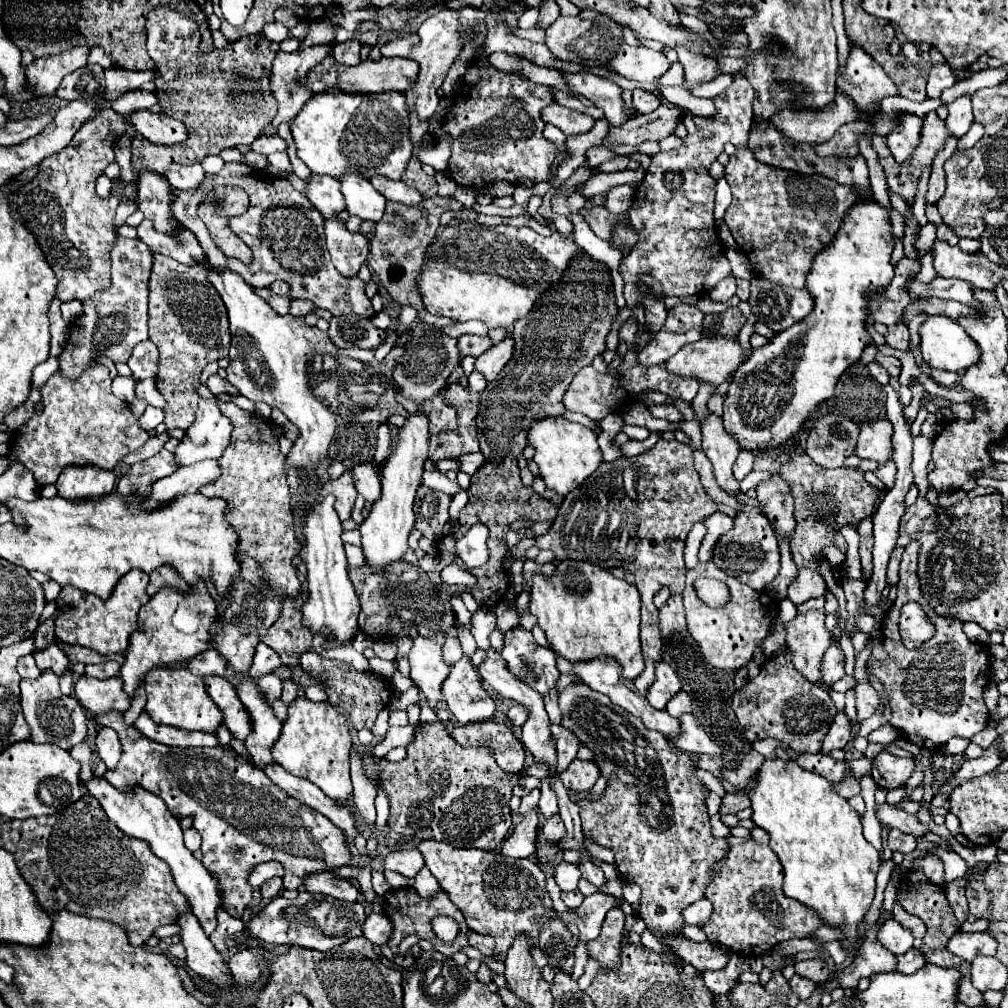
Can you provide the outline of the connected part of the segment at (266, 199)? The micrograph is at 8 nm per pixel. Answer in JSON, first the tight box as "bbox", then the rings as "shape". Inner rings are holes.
{"bbox":[172,164,376,318],"shape":[[[226,164],[224,170],[216,176],[204,180],[204,186],[196,192],[180,192],[174,198],[172,214],[178,222],[190,228],[204,252],[208,254],[208,262],[212,268],[234,270],[238,272],[250,286],[268,288],[274,280],[284,280],[290,284],[290,298],[304,298],[314,302],[318,308],[328,310],[334,316],[342,314],[360,314],[372,318],[376,312],[370,304],[370,298],[364,292],[364,282],[358,276],[342,276],[330,260],[324,240],[324,218],[318,210],[314,210],[312,202],[304,194],[292,188],[286,178],[276,178],[270,172],[250,168],[246,164]],[[218,186],[240,186],[250,196],[250,206],[246,214],[230,220],[230,228],[236,236],[244,238],[246,244],[254,252],[254,262],[244,266],[240,260],[226,260],[224,254],[214,246],[208,236],[208,228],[198,218],[198,204],[212,196]]]}

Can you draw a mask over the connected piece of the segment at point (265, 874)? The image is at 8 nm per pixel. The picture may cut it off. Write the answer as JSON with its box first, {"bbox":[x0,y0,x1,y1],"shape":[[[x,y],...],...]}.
{"bbox":[248,862,284,890],"shape":[[[262,862],[262,864],[256,864],[250,874],[248,874],[248,884],[258,890],[266,880],[274,878],[274,876],[282,876],[284,870],[278,862]]]}

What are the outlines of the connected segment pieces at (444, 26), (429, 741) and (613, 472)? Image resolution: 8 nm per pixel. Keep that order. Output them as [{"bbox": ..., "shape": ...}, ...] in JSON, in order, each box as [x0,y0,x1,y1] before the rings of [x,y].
[{"bbox":[382,10,460,122],"shape":[[[440,10],[438,14],[434,14],[432,18],[424,20],[422,26],[418,28],[416,34],[400,38],[400,40],[390,40],[382,52],[388,52],[390,56],[400,56],[400,58],[410,58],[414,62],[418,62],[420,70],[418,70],[418,78],[412,82],[412,86],[408,90],[404,90],[406,96],[406,106],[408,110],[416,110],[418,120],[420,122],[428,122],[430,116],[434,114],[436,106],[440,104],[438,98],[438,88],[442,86],[442,80],[448,72],[448,68],[452,66],[454,58],[458,56],[460,50],[460,36],[456,34],[456,10]]]},{"bbox":[380,724,520,852],"shape":[[[418,724],[414,742],[408,746],[406,760],[382,762],[380,780],[390,798],[388,828],[404,838],[438,840],[456,848],[480,848],[486,852],[496,852],[512,826],[508,802],[512,796],[512,786],[518,782],[518,778],[520,776],[508,774],[496,764],[492,748],[464,748],[452,740],[442,724]]]},{"bbox":[536,440,714,696],"shape":[[[658,440],[654,448],[648,452],[636,456],[636,458],[618,458],[616,462],[602,462],[600,470],[584,482],[584,486],[578,486],[572,490],[572,494],[564,496],[564,502],[558,508],[558,516],[554,518],[554,524],[546,532],[546,536],[536,538],[536,546],[542,550],[552,550],[556,554],[556,560],[574,560],[574,562],[592,562],[600,568],[612,568],[612,562],[622,562],[622,568],[626,572],[632,572],[636,578],[636,586],[642,594],[642,624],[640,624],[640,636],[642,636],[642,656],[646,662],[644,674],[636,678],[636,688],[642,690],[642,696],[646,696],[648,688],[654,680],[654,668],[662,660],[662,638],[658,628],[658,608],[652,604],[652,596],[662,588],[668,586],[670,594],[682,594],[684,592],[684,580],[686,580],[686,568],[684,568],[684,542],[690,528],[702,520],[704,516],[714,514],[714,500],[704,490],[698,472],[692,464],[692,450],[678,442],[678,440]]]}]

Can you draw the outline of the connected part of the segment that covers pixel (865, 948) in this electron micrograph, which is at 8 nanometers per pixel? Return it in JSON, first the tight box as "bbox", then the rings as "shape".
{"bbox":[824,908,898,992],"shape":[[[882,908],[880,910],[880,918],[866,932],[856,960],[848,968],[844,968],[824,990],[832,992],[838,984],[842,988],[856,990],[856,984],[858,984],[860,978],[876,974],[876,972],[894,972],[896,970],[896,966],[898,966],[896,954],[892,954],[888,948],[884,948],[882,942],[878,940],[878,932],[880,932],[880,928],[884,926],[886,920],[888,920],[888,912]]]}

